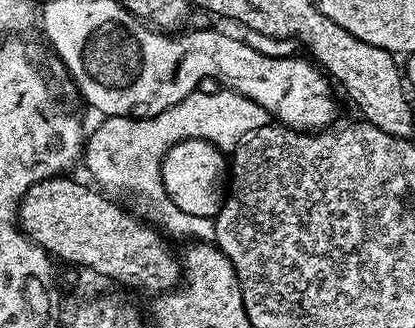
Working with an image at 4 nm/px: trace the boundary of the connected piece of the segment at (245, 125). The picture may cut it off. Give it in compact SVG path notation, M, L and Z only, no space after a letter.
M222 87L214 94L195 91L155 117L105 118L101 122L103 125L96 126L94 134L91 137L89 134L85 142L84 165L86 161L87 171L99 181L97 184L107 194L123 193L130 197L129 204L163 234L171 238L194 237L190 239L198 243L210 243L214 241L215 218L188 215L168 207L166 190L162 188L162 165L166 153L182 141L207 141L220 150L233 151L255 131L271 124L271 121L264 107L233 89Z

